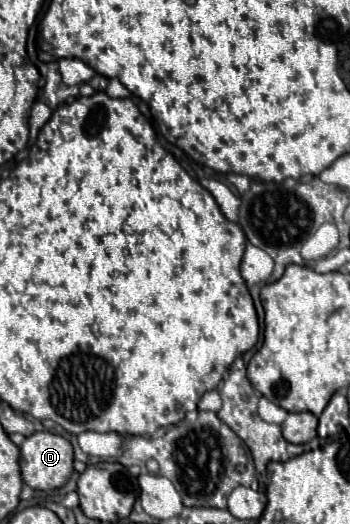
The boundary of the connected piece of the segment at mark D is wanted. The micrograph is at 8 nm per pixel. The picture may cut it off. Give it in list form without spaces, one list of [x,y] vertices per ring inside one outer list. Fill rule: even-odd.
[[[34,432],[20,446],[22,480],[34,490],[60,488],[72,474],[72,444],[58,434]]]

